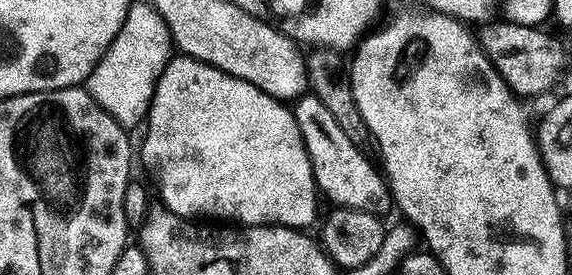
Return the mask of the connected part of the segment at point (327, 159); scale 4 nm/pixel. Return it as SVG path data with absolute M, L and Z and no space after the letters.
M305 94L295 101L294 111L298 130L302 134L302 142L308 151L312 173L316 179L317 189L324 192L333 201L333 205L341 208L353 208L354 210L366 210L374 215L383 217L384 212L392 212L394 205L392 195L388 190L388 183L384 179L381 169L375 163L372 164L363 156L361 145L355 144L350 138L346 138L342 126L318 98L311 94Z

